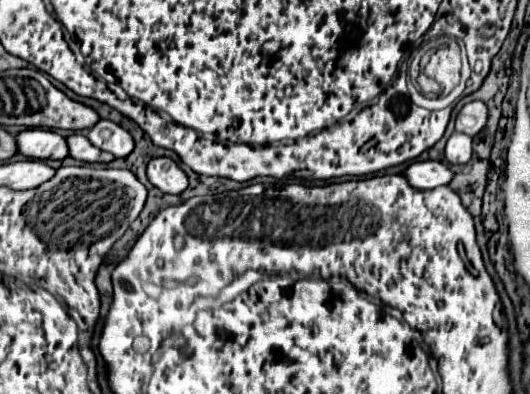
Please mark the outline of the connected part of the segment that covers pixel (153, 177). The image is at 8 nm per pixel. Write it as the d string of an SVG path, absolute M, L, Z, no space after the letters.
M155 158L147 164L149 182L167 194L181 194L187 188L187 176L171 158Z

